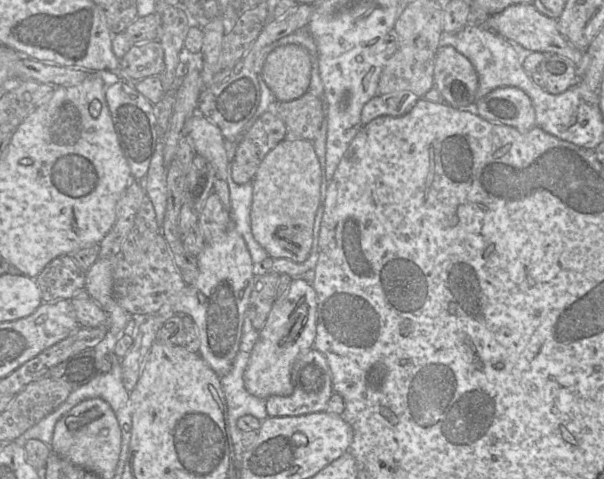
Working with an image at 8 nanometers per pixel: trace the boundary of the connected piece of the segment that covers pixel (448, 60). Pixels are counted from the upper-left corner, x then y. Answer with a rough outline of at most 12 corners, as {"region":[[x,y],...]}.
{"region":[[439,47],[433,76],[447,104],[473,109],[479,81],[467,57]]}

